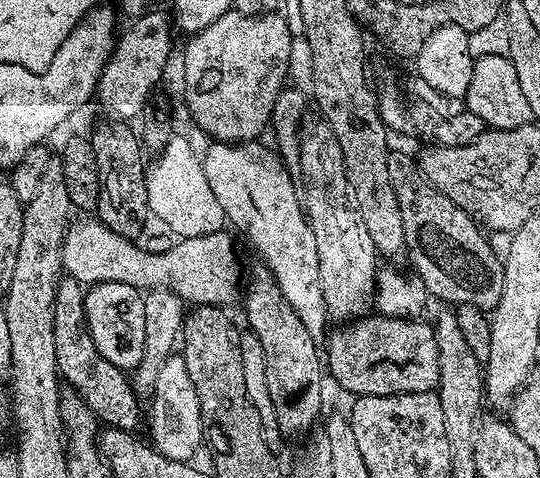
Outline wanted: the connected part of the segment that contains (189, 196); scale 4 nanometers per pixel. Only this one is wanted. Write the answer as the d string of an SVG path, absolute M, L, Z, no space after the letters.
M171 135L167 146L157 156L154 164L151 163L145 173L149 213L163 219L179 239L225 229L227 216L210 189L203 159L195 152L191 142L184 136Z

